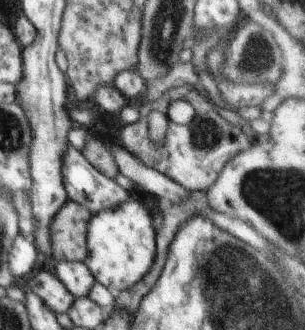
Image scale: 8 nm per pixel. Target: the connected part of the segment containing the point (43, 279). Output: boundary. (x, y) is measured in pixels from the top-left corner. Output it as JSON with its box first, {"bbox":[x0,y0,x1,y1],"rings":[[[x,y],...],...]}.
{"bbox":[29,270,74,314],"rings":[[[41,270],[37,272],[37,276],[29,281],[30,290],[45,303],[55,314],[67,313],[74,301],[74,296],[65,288],[65,285],[56,277]]]}

